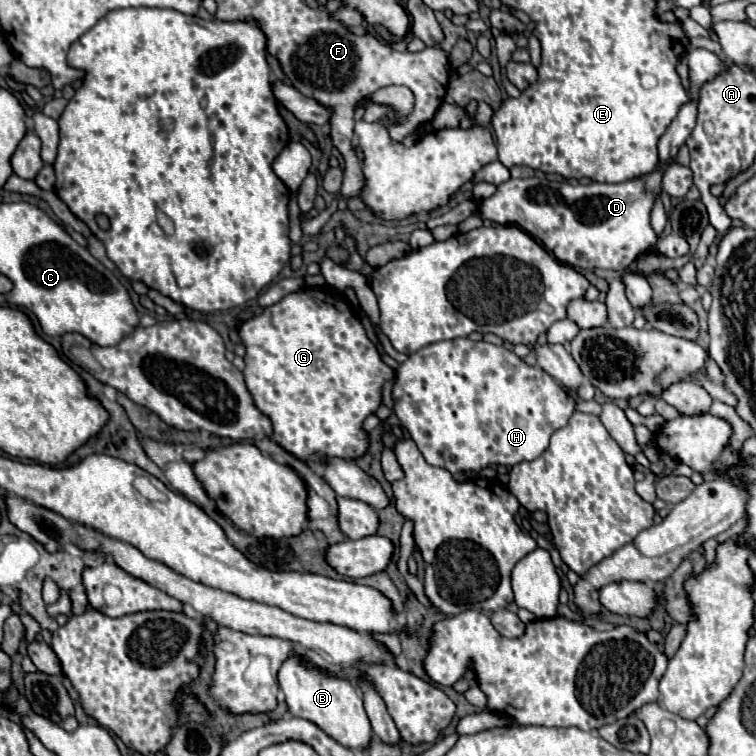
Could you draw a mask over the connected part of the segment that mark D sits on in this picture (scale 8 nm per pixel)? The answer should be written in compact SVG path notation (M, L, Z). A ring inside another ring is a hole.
M698 95L690 99L658 141L658 165L652 173L618 185L574 185L550 179L510 179L480 203L480 217L500 225L516 225L538 239L554 257L578 269L626 269L640 255L656 247L658 237L650 225L650 211L662 191L662 173L696 125ZM596 217L596 219L580 219Z

